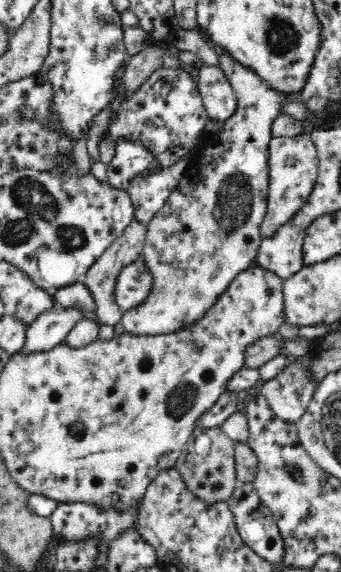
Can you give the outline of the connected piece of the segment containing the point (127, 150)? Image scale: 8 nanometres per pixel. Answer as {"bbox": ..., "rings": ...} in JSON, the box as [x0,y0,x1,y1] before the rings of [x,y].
{"bbox":[106,140,155,190],"rings":[[[121,140],[115,145],[115,158],[106,165],[107,178],[111,186],[128,190],[129,182],[146,173],[147,168],[155,162],[155,153],[145,148],[139,141]]]}

